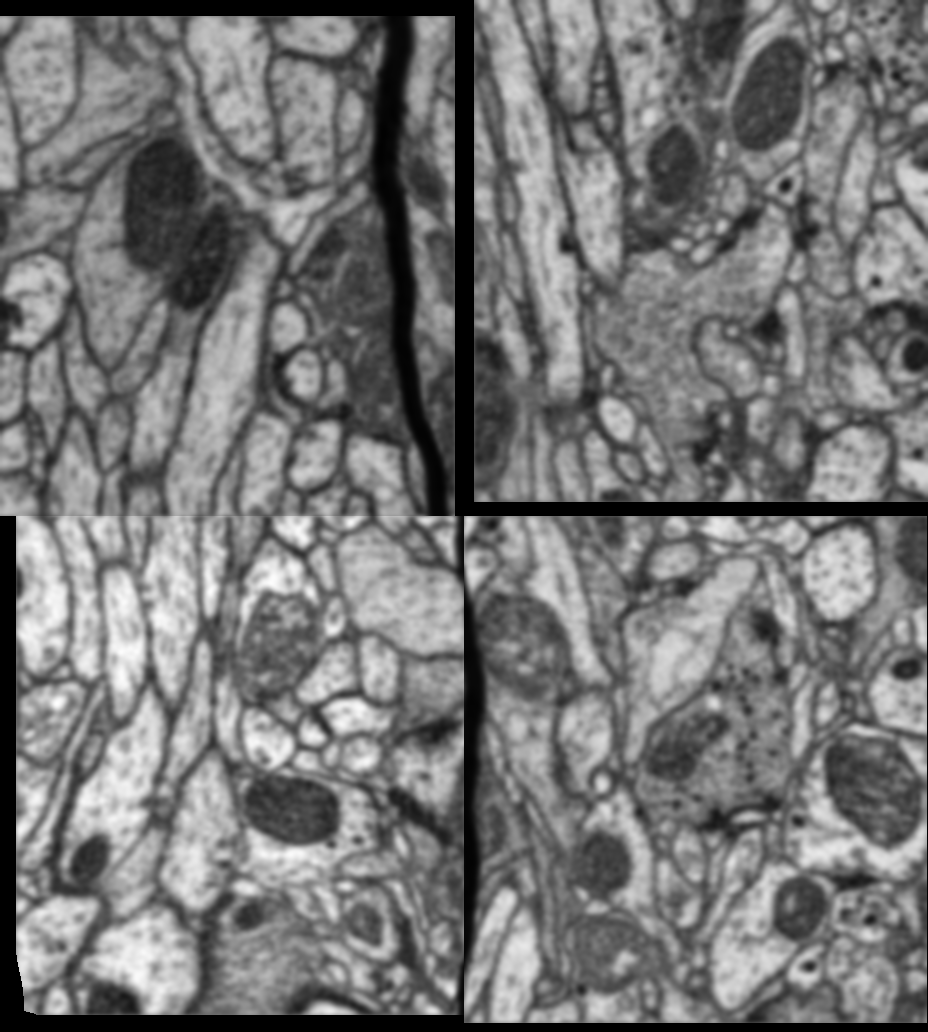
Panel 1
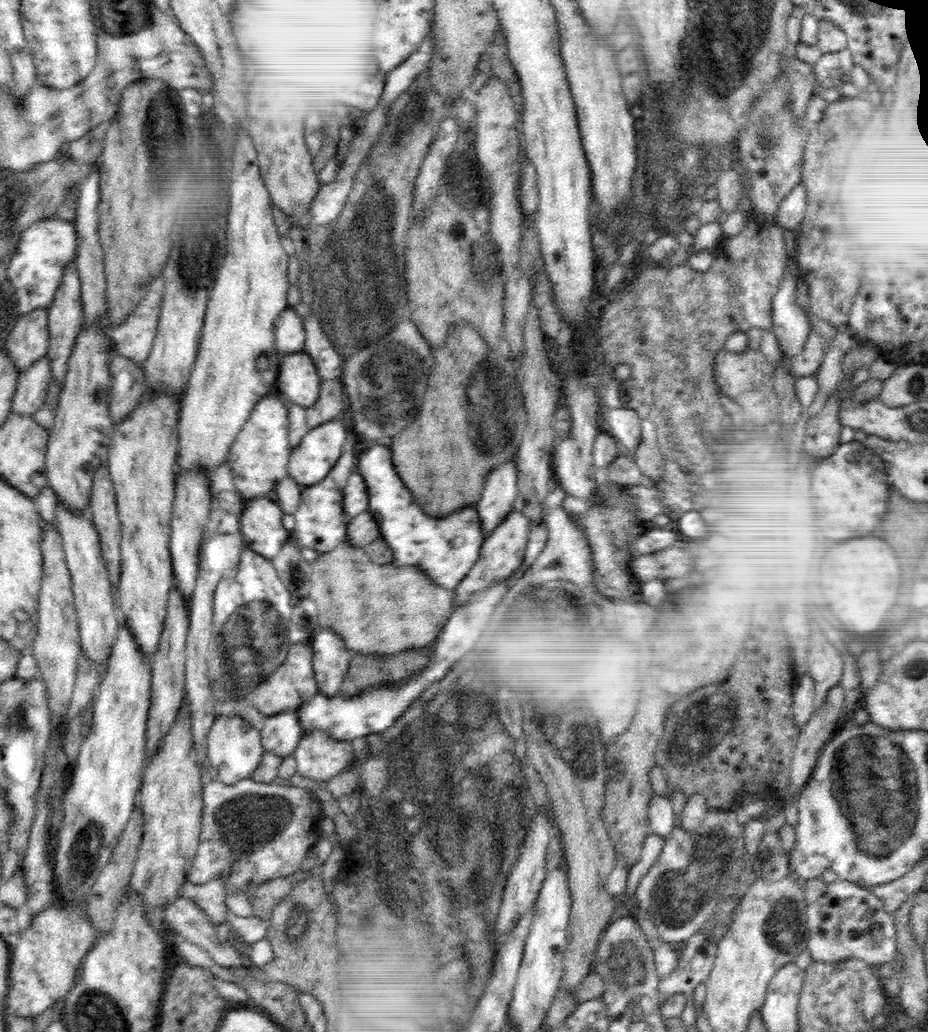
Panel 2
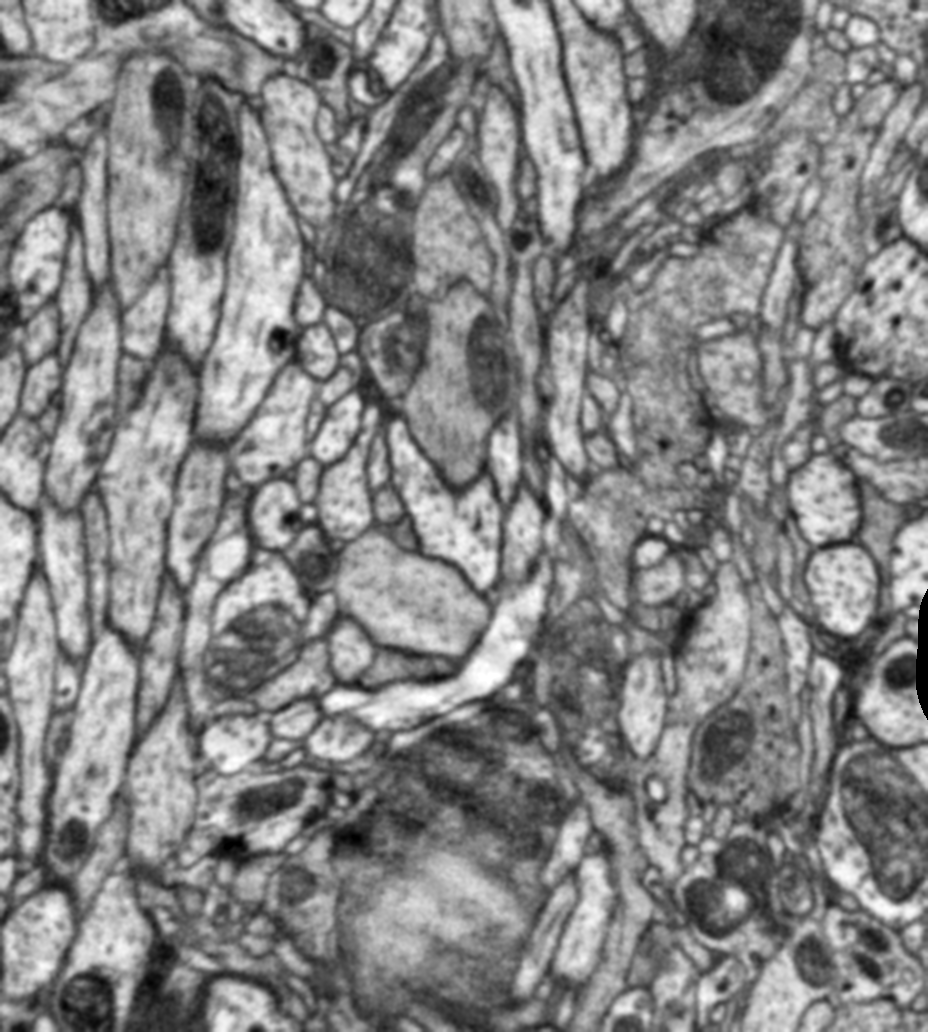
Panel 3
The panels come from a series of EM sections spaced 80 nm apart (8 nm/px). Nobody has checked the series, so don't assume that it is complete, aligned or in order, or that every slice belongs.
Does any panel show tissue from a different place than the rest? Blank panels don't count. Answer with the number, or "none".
none

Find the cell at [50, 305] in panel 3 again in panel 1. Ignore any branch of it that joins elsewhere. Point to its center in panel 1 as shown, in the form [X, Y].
[3, 391]

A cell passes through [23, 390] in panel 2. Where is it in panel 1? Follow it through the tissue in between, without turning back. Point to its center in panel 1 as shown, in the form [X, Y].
[14, 450]

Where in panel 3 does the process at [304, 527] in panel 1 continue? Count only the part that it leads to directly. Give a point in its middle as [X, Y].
[274, 510]

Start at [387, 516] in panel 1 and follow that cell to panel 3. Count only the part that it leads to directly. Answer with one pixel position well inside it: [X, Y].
[387, 506]

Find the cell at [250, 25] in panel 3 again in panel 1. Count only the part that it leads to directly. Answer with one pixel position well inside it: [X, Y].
[313, 28]

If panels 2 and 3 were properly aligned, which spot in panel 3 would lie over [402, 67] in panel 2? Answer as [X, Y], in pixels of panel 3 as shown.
[410, 75]

